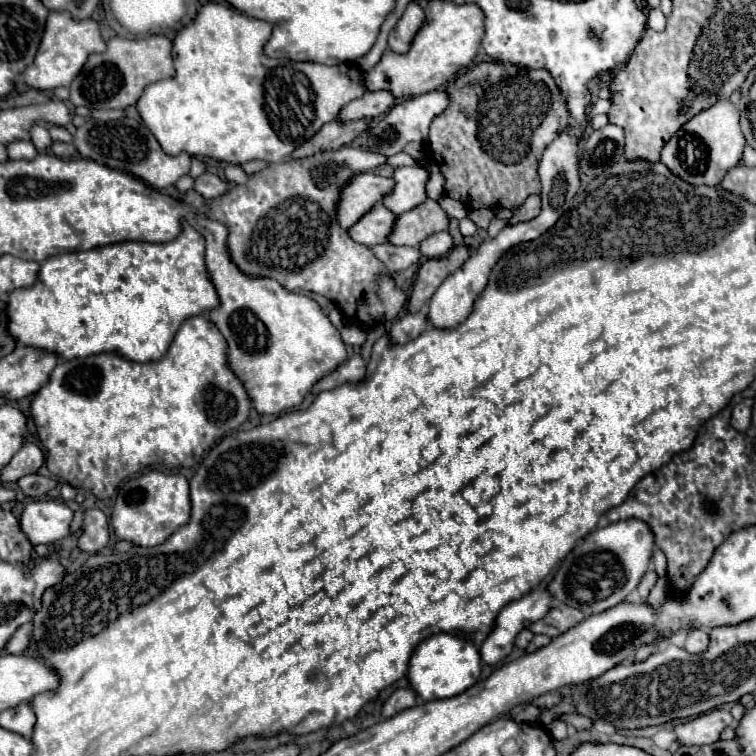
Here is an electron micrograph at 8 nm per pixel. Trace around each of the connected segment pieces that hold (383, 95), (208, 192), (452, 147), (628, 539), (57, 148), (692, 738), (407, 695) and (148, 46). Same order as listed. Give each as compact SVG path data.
M377 90L377 92L365 92L365 96L349 102L341 114L339 120L347 122L347 120L357 120L357 118L379 118L383 114L387 114L387 110L395 104L395 96L389 90Z
M203 172L199 178L195 178L195 184L193 184L193 190L197 190L203 198L217 198L227 188L229 184L211 172Z
M481 62L467 72L459 74L451 84L447 84L447 94L451 94L451 104L433 118L429 130L429 148L443 174L447 176L445 192L447 196L465 204L467 210L477 208L509 208L517 210L527 196L541 192L541 180L537 174L537 164L543 150L561 134L567 126L569 116L565 110L565 98L557 88L549 70L525 70L507 62Z
M637 518L619 520L605 528L597 528L567 554L549 582L549 592L555 600L583 610L585 616L613 608L641 582L651 562L653 544L655 536L649 524Z
M53 142L51 152L53 152L55 156L59 156L59 158L73 158L73 156L77 156L75 146L73 146L73 144L63 144L63 142Z
M715 708L705 714L699 714L691 722L683 722L675 726L677 738L685 746L693 744L713 744L719 740L721 732L733 724L733 716L727 710Z
M399 688L391 694L391 698L383 704L383 718L391 718L407 708L413 708L417 704L417 694L413 688Z
M115 36L107 42L103 54L91 54L83 70L71 82L69 100L73 106L85 106L89 110L113 110L135 106L143 90L165 78L173 78L173 58L171 58L171 40L165 36L147 36L139 40L129 40Z

